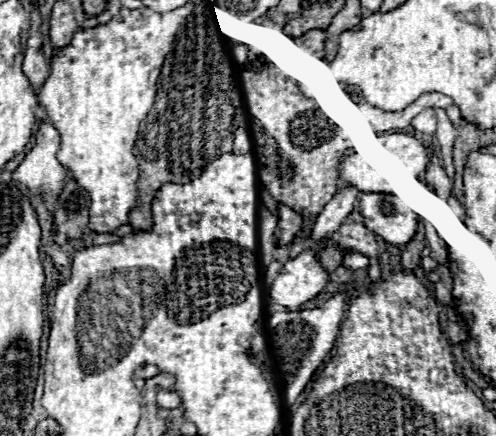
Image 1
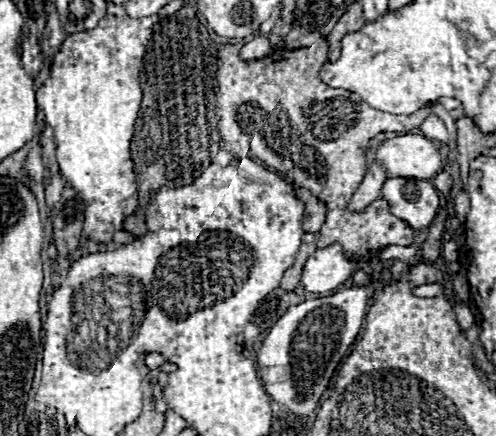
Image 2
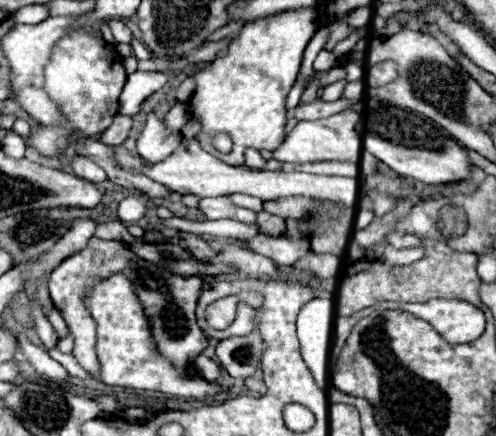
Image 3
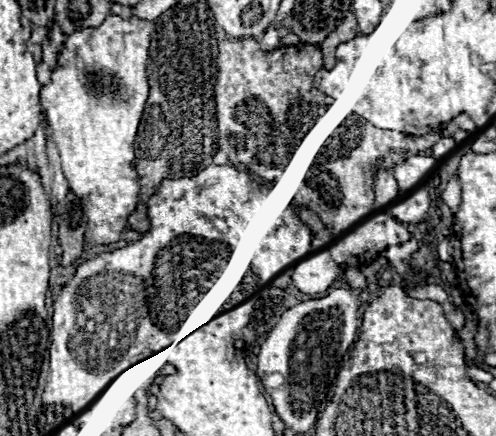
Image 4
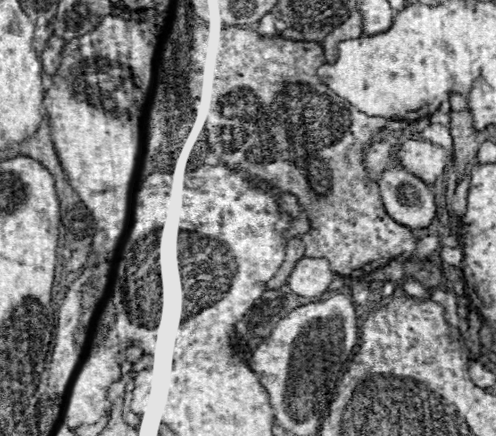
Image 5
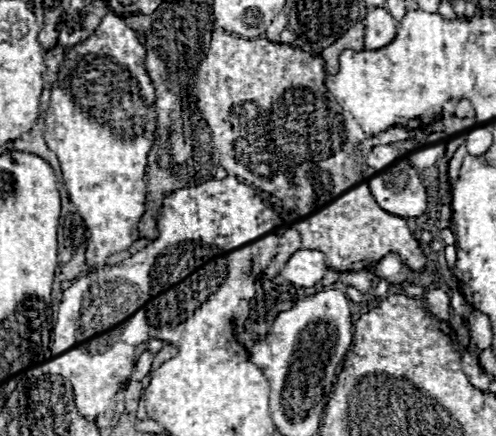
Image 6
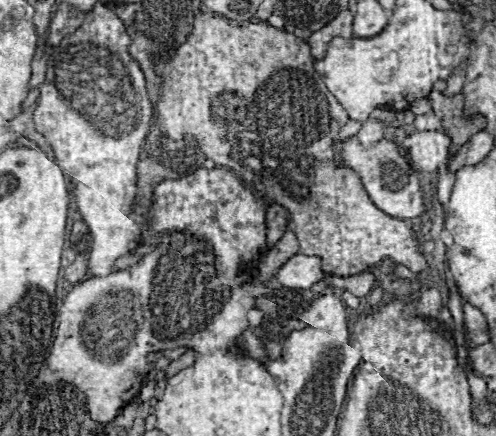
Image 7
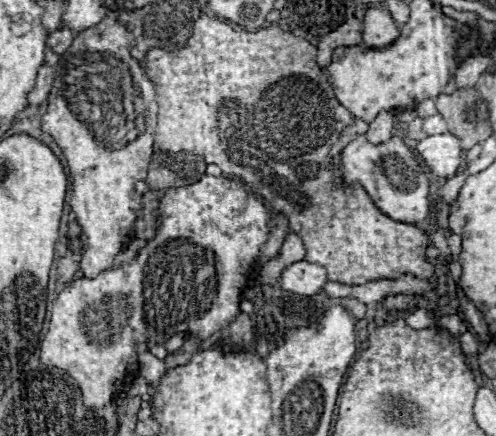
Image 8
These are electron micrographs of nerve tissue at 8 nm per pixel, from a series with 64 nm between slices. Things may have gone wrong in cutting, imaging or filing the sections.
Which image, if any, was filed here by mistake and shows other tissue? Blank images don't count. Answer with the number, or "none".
3

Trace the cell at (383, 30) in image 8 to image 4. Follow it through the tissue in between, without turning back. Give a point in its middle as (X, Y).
(370, 10)

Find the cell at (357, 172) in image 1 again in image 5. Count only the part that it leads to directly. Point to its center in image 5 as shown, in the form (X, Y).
(428, 161)

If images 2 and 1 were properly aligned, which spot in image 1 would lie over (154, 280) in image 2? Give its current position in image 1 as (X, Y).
(167, 278)

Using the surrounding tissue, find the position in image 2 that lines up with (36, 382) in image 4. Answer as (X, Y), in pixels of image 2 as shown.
(29, 382)

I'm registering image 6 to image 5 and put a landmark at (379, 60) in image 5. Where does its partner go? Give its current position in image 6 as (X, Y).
(381, 70)

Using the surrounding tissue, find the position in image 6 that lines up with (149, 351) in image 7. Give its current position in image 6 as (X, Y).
(138, 338)

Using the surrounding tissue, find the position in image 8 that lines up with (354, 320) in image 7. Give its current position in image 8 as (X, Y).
(361, 326)

